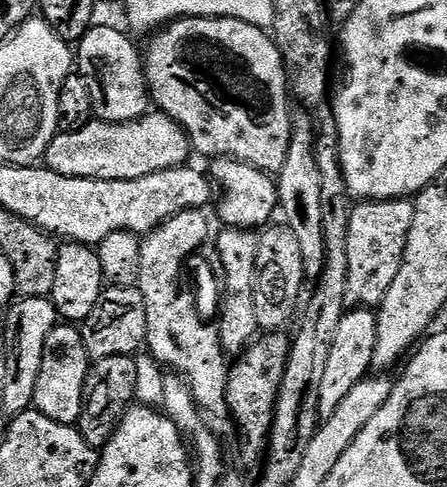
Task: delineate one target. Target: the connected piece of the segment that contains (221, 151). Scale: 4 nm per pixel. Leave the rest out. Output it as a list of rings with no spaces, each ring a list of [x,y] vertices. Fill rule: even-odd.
[[[180,17],[178,21],[162,28],[153,39],[154,41],[149,45],[149,50],[146,48],[143,53],[145,80],[149,86],[152,104],[183,127],[183,131],[189,136],[190,146],[196,152],[198,149],[203,156],[207,157],[206,159],[229,157],[237,161],[244,161],[270,175],[280,173],[283,163],[287,163],[287,153],[291,147],[295,101],[291,96],[289,73],[285,69],[285,60],[272,36],[266,30],[260,29],[258,25],[252,25],[243,19],[235,19],[234,17]]]

